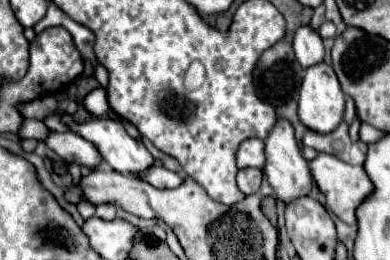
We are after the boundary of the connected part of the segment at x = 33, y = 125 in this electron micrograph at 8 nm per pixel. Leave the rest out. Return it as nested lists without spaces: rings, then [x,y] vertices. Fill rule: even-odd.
[[[25,119],[19,133],[21,133],[21,137],[29,137],[29,139],[41,141],[41,139],[47,139],[51,131],[49,131],[49,129],[45,127],[45,123],[39,121],[39,119]]]

